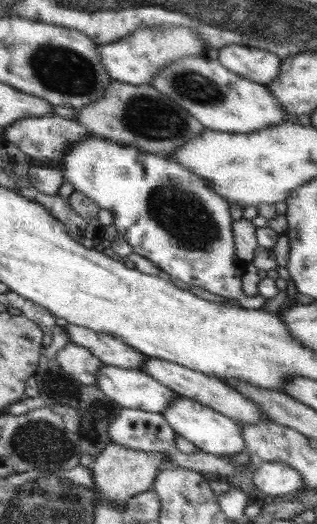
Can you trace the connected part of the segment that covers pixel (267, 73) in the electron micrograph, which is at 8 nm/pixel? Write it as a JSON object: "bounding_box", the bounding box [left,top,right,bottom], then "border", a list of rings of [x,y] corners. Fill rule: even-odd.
{"bounding_box":[217,44,282,83],"border":[[[231,44],[219,49],[217,60],[233,73],[256,83],[271,83],[279,73],[282,59],[263,48]]]}

